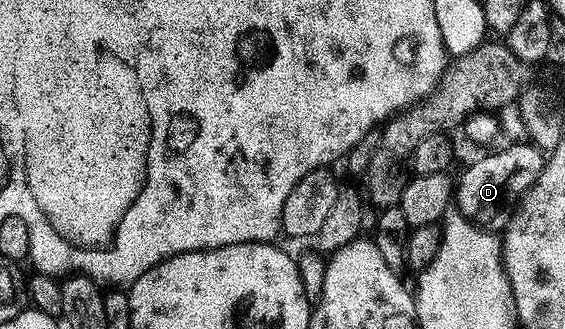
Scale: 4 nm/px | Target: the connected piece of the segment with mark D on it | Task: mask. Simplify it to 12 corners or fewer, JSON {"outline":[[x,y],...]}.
{"outline":[[528,141],[505,144],[455,182],[460,217],[504,231],[545,167]]}

